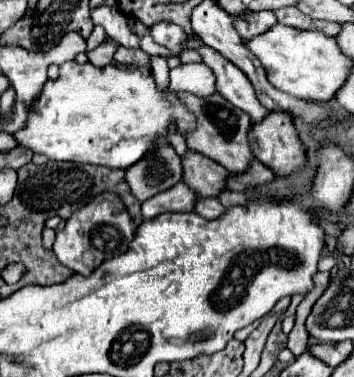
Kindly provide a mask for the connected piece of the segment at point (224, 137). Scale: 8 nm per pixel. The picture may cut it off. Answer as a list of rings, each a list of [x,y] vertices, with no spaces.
[[[179,94],[181,102],[197,116],[197,130],[187,134],[187,146],[221,166],[225,166],[233,174],[243,174],[251,160],[255,158],[251,148],[249,148],[249,130],[251,130],[251,118],[243,114],[243,110],[231,106],[221,94],[213,94],[211,98],[197,98],[193,94]]]

